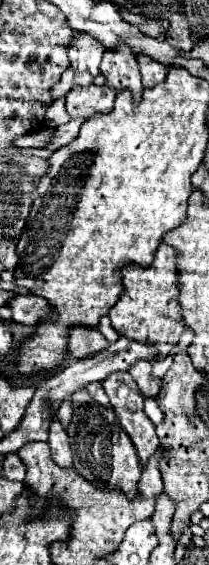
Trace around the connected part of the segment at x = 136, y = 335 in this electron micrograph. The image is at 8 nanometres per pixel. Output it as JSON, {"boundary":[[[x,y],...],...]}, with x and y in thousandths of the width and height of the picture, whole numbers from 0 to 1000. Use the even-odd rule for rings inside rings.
{"boundary":[[[785,434],[756,437],[746,455],[718,473],[660,473],[641,465],[603,465],[584,476],[584,504],[593,515],[565,536],[526,547],[517,561],[536,565],[536,579],[641,604],[737,607],[737,611],[842,611],[871,586],[871,543],[852,536],[852,448],[833,437]]]}

